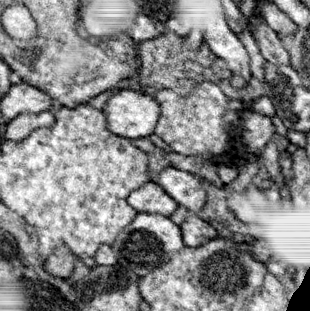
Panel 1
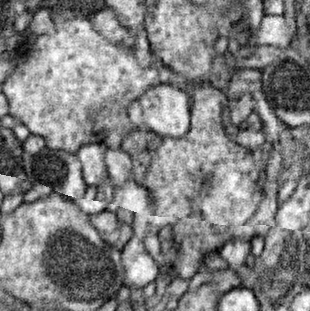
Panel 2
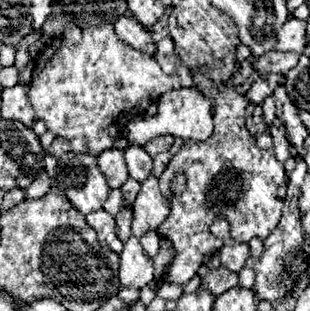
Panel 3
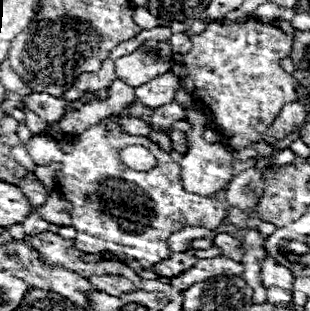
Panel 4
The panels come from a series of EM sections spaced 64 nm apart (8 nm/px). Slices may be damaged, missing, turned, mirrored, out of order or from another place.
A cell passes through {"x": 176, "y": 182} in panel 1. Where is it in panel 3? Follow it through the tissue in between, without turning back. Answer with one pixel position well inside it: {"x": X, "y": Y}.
{"x": 140, "y": 163}

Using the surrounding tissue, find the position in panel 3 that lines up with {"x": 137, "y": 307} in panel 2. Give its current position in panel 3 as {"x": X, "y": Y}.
{"x": 135, "y": 307}

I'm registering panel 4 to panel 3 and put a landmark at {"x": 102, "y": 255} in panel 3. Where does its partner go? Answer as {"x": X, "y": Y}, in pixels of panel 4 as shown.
{"x": 68, "y": 79}

